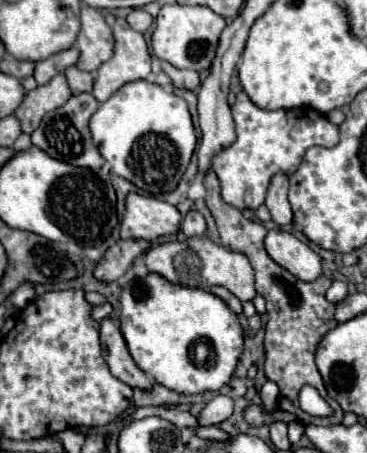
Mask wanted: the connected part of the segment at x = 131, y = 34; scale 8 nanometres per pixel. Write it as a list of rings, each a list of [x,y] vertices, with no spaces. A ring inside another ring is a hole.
[[[116,19],[114,25],[116,51],[110,61],[106,61],[94,81],[94,97],[104,103],[110,99],[124,83],[148,79],[150,75],[150,51],[142,33],[134,31],[126,19]]]

